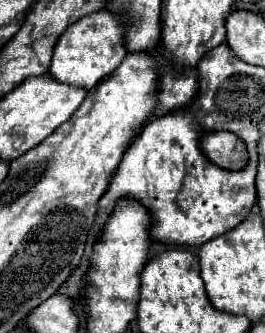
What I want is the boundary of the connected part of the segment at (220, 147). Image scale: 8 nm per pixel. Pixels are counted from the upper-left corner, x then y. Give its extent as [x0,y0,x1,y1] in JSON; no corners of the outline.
[199,131,247,171]

